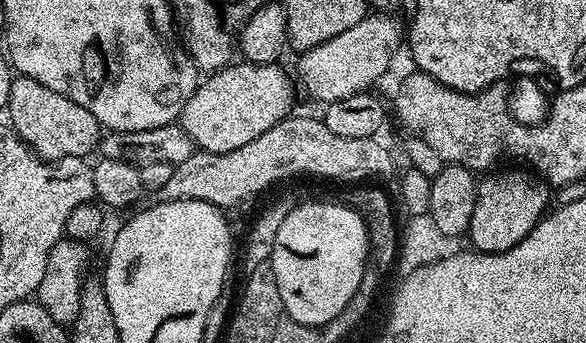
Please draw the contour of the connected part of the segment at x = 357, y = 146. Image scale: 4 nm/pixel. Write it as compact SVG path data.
M319 118L283 119L278 125L266 129L262 137L254 137L254 141L242 145L242 149L234 149L230 153L210 153L209 151L193 150L186 161L173 167L170 181L162 185L158 192L159 198L165 203L170 201L206 201L221 209L236 207L247 199L255 197L259 191L288 179L291 175L321 175L324 179L352 179L348 181L372 181L375 175L388 175L392 171L392 155L379 143L379 138L363 139L362 137L338 137L338 133L330 133Z

